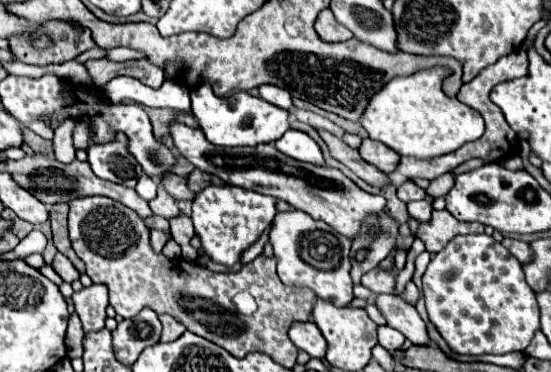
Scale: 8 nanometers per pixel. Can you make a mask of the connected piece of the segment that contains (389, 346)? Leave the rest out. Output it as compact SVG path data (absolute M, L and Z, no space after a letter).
M387 325L385 327L379 327L379 345L383 349L387 349L391 353L391 351L401 349L403 343L405 343L405 337L399 331L395 331L395 329L387 327Z

